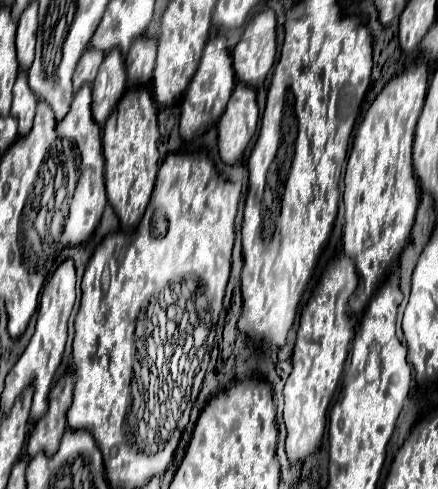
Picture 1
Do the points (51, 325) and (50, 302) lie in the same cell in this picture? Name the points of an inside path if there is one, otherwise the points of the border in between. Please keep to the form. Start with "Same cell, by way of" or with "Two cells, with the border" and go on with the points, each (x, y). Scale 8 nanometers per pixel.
Same cell, by way of (53, 312)

